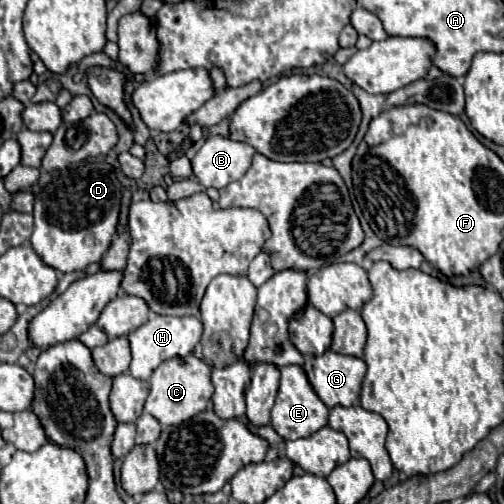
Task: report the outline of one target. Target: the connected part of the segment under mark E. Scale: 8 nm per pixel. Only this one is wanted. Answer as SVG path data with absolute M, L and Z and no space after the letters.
M285 366L281 368L281 382L279 382L279 394L275 400L275 406L271 410L271 426L283 440L299 440L315 434L323 426L327 426L329 408L319 400L319 396L313 392L305 372L301 366Z

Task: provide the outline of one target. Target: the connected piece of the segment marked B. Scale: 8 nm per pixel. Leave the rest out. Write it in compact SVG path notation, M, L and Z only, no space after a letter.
M209 136L191 160L193 174L205 188L213 186L219 190L247 172L253 154L253 146L245 142L233 142L225 136Z

